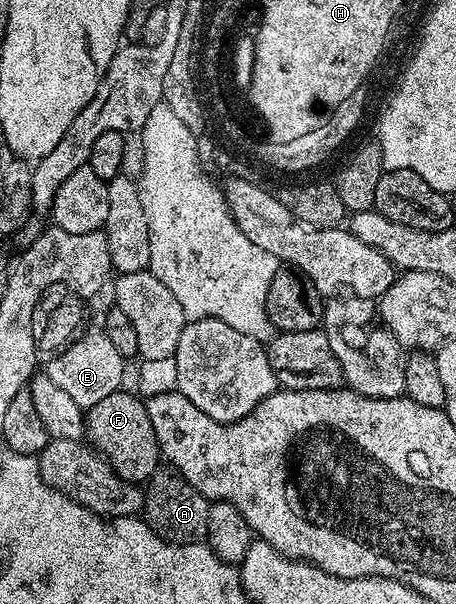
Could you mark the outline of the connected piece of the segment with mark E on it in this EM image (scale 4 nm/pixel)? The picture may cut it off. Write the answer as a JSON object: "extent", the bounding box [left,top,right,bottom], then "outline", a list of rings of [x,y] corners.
{"extent":[44,329,124,408],"outline":[[[105,329],[88,330],[75,338],[64,353],[49,359],[44,366],[44,373],[50,377],[52,384],[56,384],[67,396],[72,396],[72,400],[76,400],[76,404],[83,408],[100,404],[100,400],[112,396],[124,386],[122,383],[124,359],[120,352],[116,352],[112,340],[108,340]]]}

